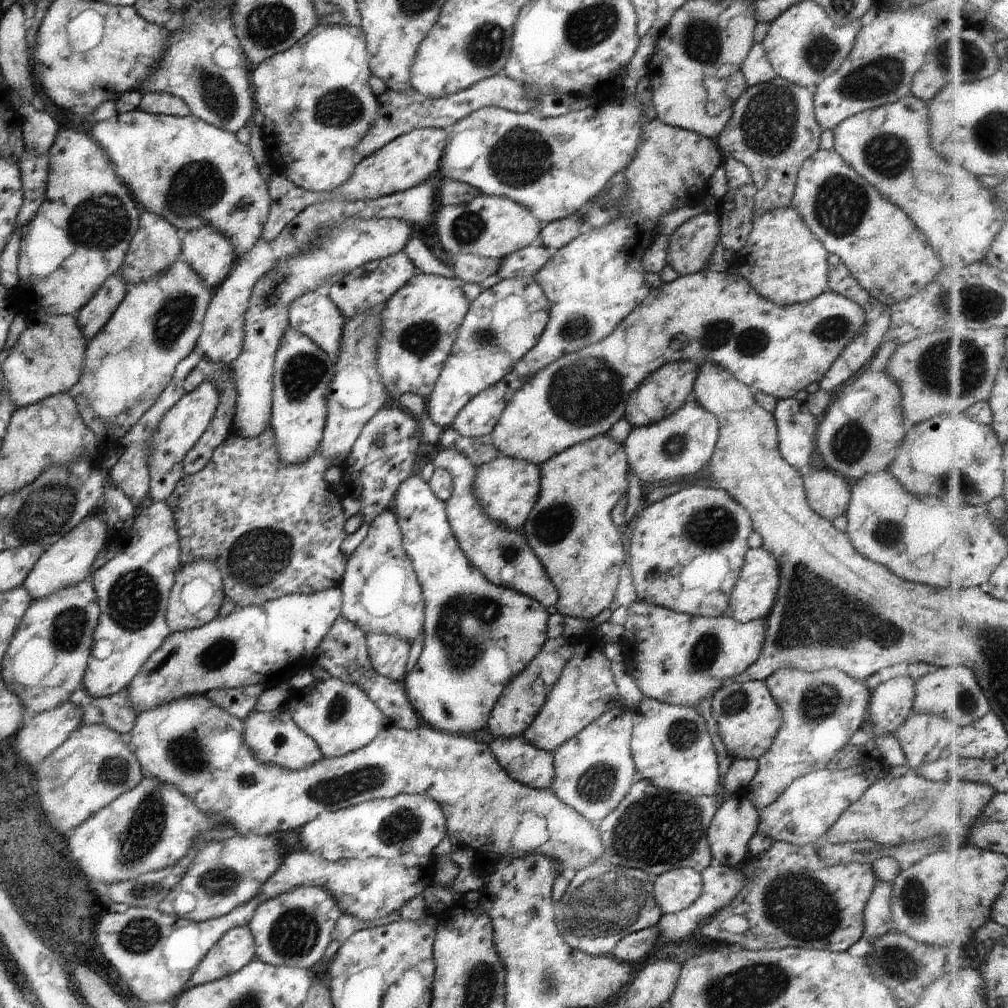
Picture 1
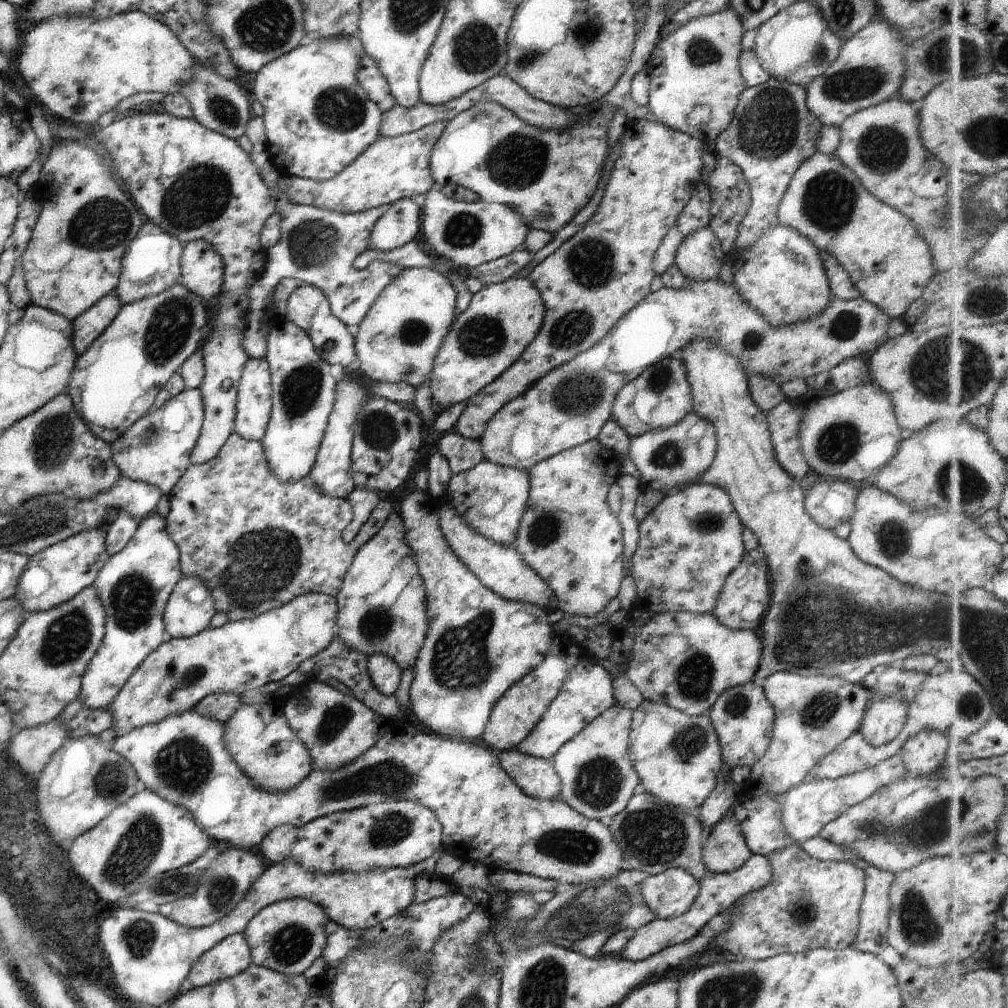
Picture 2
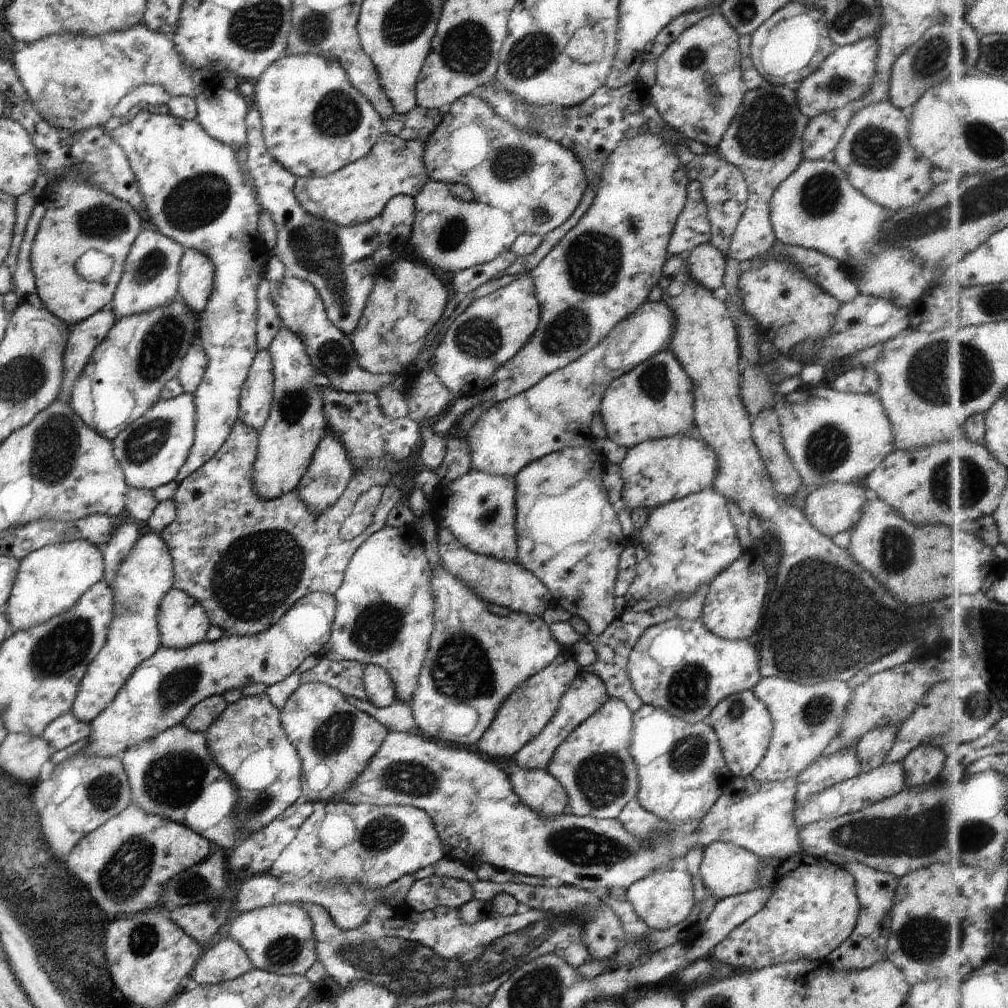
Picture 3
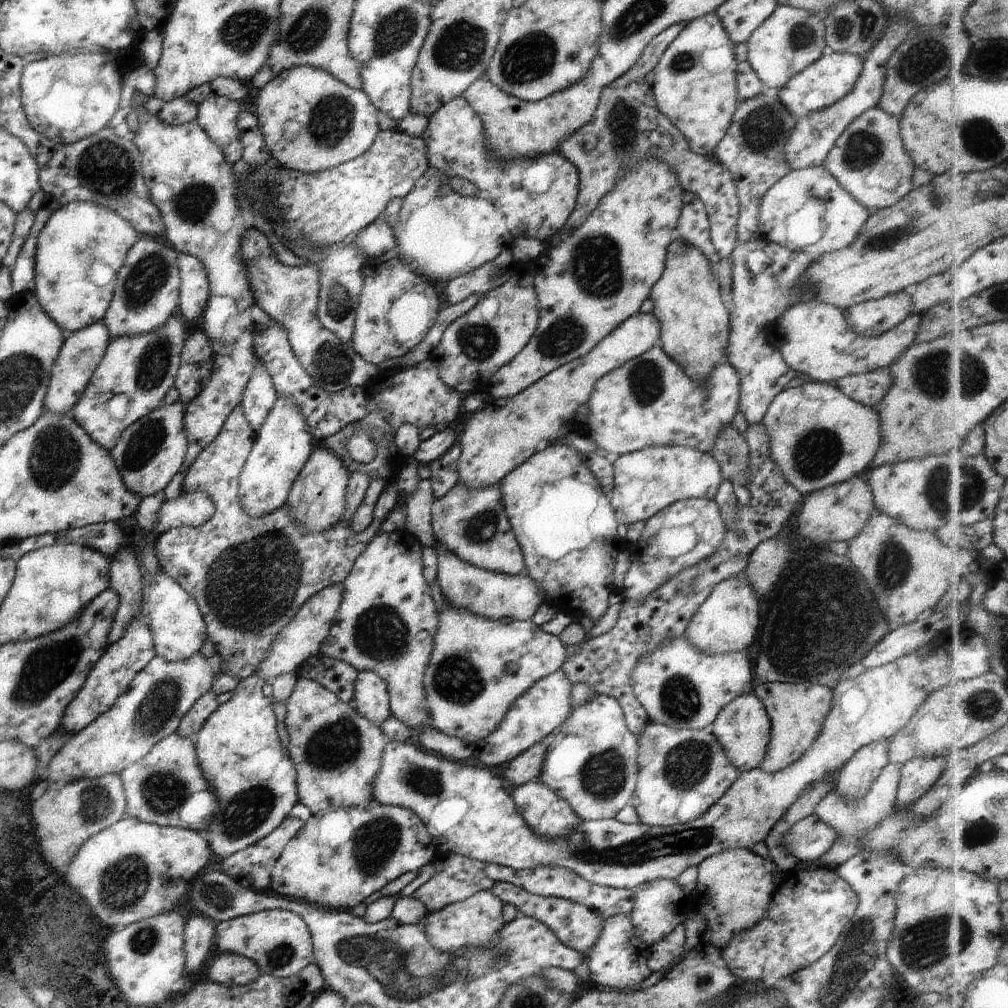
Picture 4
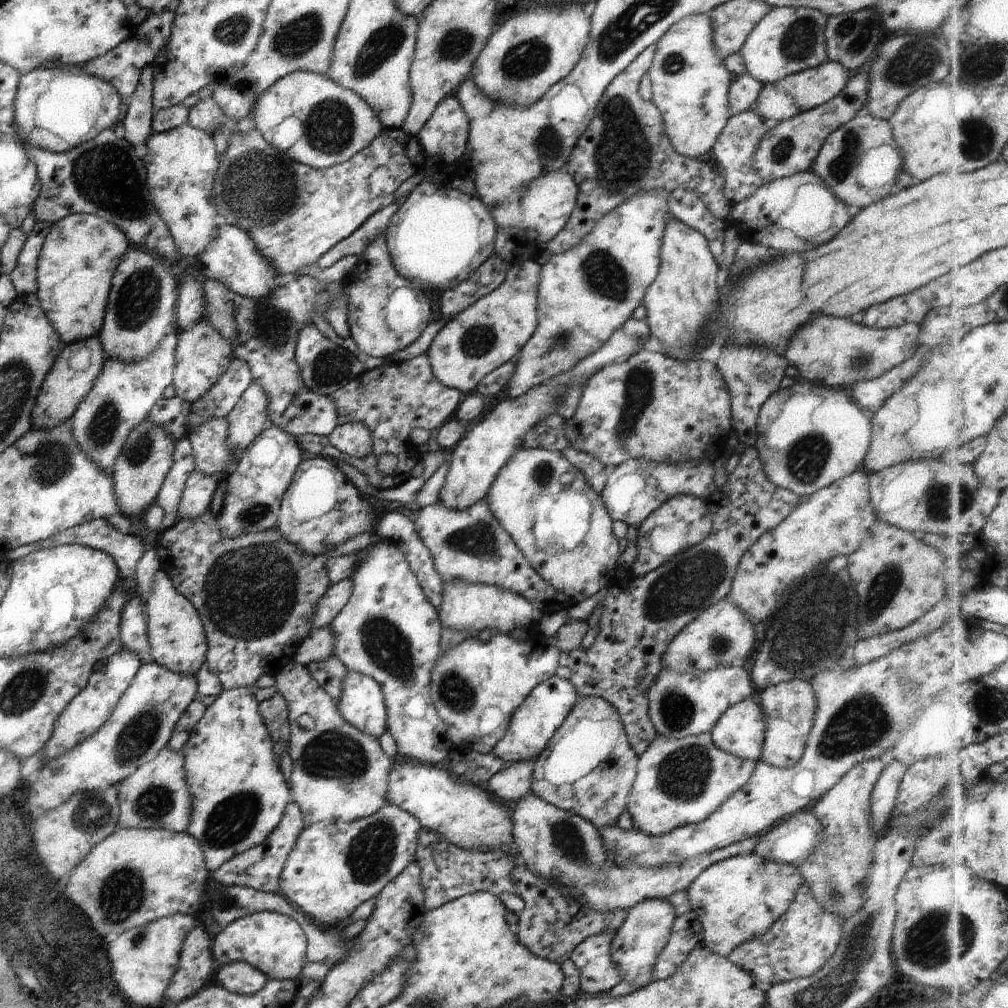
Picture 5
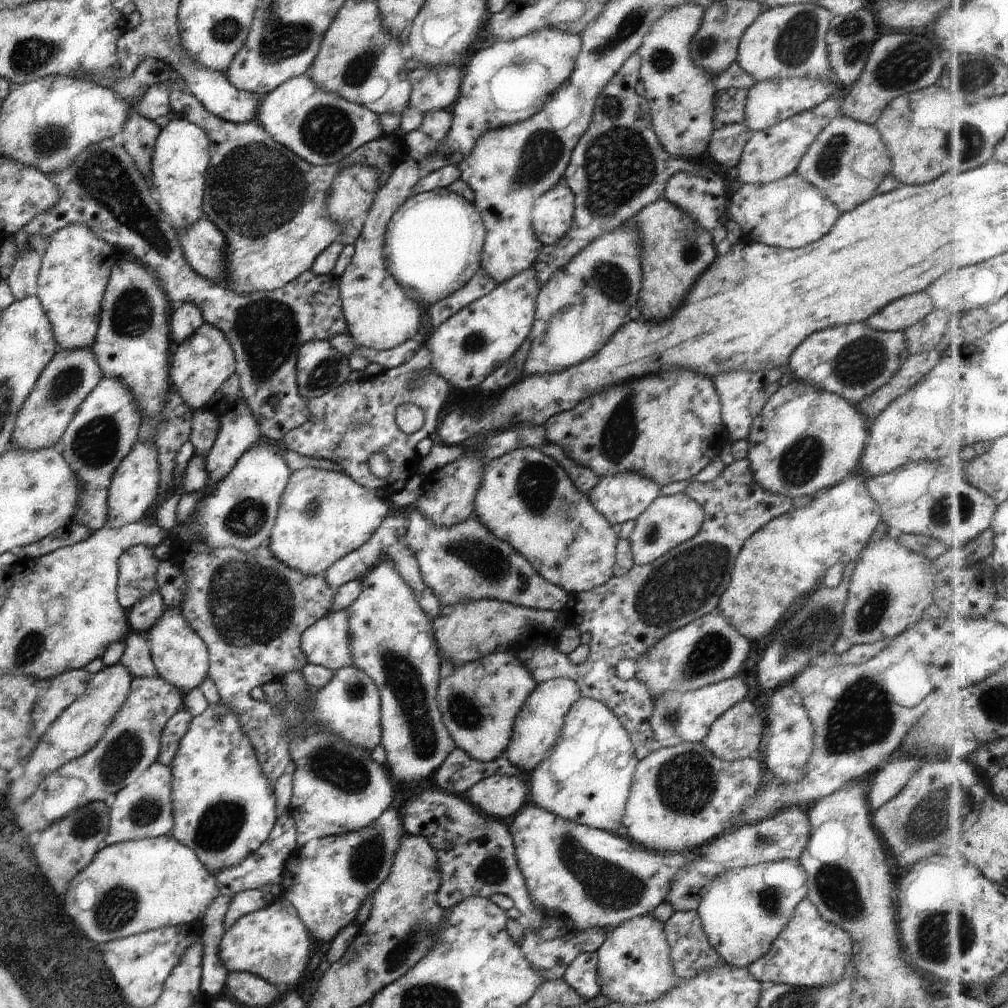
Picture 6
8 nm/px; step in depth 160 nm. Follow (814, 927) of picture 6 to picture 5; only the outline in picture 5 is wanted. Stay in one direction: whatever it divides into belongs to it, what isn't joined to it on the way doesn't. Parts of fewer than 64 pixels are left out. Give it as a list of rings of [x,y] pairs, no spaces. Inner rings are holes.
[[[802,884],[788,910],[768,932],[737,946],[727,959],[743,968],[757,984],[766,982],[775,985],[809,977],[818,972],[836,952],[844,921],[842,917],[826,912],[812,896],[808,885]]]

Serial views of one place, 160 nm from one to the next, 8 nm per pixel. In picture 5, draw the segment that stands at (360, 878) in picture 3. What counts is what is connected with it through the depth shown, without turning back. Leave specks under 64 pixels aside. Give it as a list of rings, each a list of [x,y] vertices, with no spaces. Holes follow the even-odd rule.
[[[394,803],[362,820],[310,824],[284,863],[280,893],[322,926],[348,923],[360,904],[374,898],[409,862],[415,862],[420,827],[415,816]]]

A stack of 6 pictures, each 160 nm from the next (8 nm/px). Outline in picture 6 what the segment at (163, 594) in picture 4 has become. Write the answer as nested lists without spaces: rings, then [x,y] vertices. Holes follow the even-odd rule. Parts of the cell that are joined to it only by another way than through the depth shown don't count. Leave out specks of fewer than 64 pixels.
[[[166,608],[162,619],[144,633],[151,650],[153,665],[157,673],[186,694],[204,682],[207,677],[209,654],[204,641],[190,628],[187,620],[181,615],[180,609]]]

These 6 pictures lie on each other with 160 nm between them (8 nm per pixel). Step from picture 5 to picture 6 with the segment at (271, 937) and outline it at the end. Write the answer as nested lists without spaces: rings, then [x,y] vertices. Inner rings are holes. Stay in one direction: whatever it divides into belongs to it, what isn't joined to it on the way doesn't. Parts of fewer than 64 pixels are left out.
[[[280,896],[266,908],[241,916],[222,936],[218,956],[228,971],[249,972],[284,991],[300,985],[313,958],[309,932],[296,909]]]

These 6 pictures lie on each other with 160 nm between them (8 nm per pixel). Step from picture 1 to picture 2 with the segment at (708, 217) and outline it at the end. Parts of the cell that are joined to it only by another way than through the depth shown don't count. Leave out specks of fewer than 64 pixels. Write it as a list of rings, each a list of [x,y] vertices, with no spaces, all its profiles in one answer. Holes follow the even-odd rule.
[[[709,226],[690,233],[678,246],[674,264],[690,281],[709,281],[719,278],[720,268],[730,257],[721,247]]]

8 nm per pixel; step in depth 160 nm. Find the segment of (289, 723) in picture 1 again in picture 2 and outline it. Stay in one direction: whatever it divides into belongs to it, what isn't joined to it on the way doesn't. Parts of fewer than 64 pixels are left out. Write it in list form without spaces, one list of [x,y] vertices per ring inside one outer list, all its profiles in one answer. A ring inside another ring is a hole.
[[[273,701],[270,704],[241,705],[223,726],[226,750],[256,788],[264,792],[280,792],[298,786],[312,772],[308,746],[288,726],[282,709],[276,708]]]

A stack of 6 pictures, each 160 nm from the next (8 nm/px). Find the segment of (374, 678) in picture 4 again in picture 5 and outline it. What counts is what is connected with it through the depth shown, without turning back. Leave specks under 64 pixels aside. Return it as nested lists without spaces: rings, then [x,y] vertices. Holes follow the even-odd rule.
[[[348,671],[336,701],[340,716],[363,733],[377,739],[387,731],[382,687],[368,675]]]

